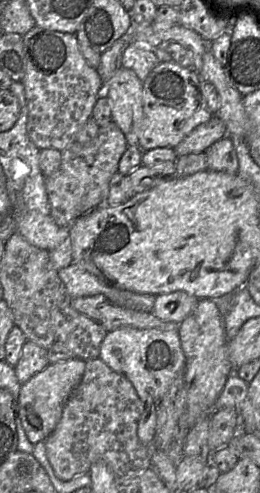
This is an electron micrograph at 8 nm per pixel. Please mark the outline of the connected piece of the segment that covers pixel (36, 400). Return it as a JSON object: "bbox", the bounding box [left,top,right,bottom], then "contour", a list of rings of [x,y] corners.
{"bbox":[16,358,86,444],"contour":[[[78,358],[50,363],[21,385],[16,399],[17,418],[21,421],[26,436],[32,444],[45,441],[55,430],[66,402],[82,380],[85,363],[86,361]]]}

